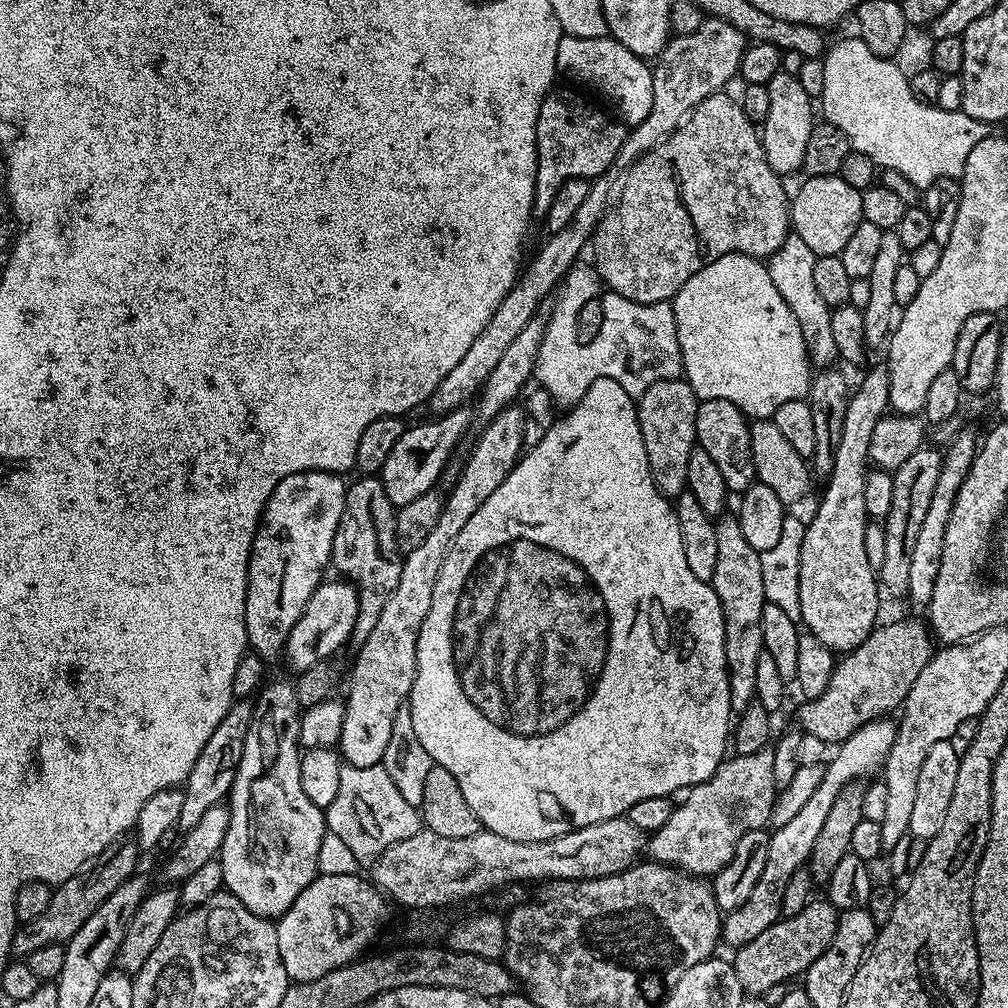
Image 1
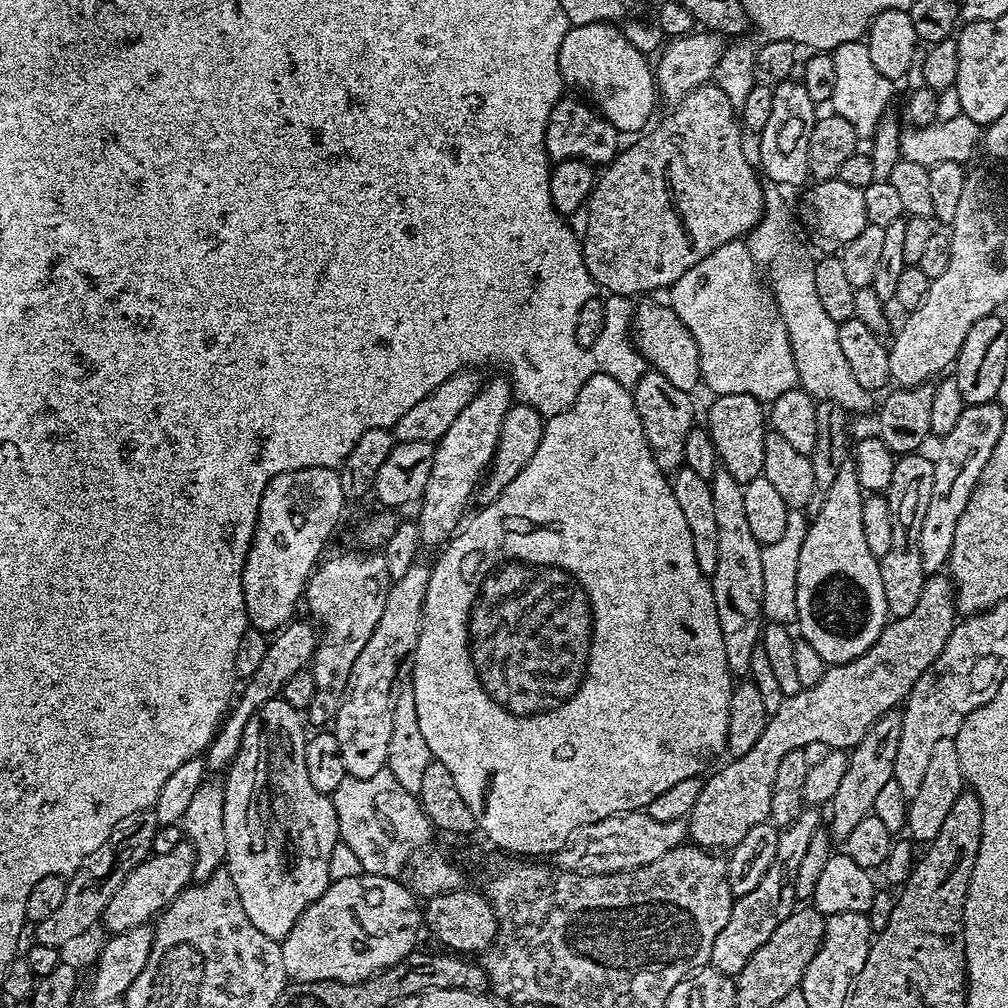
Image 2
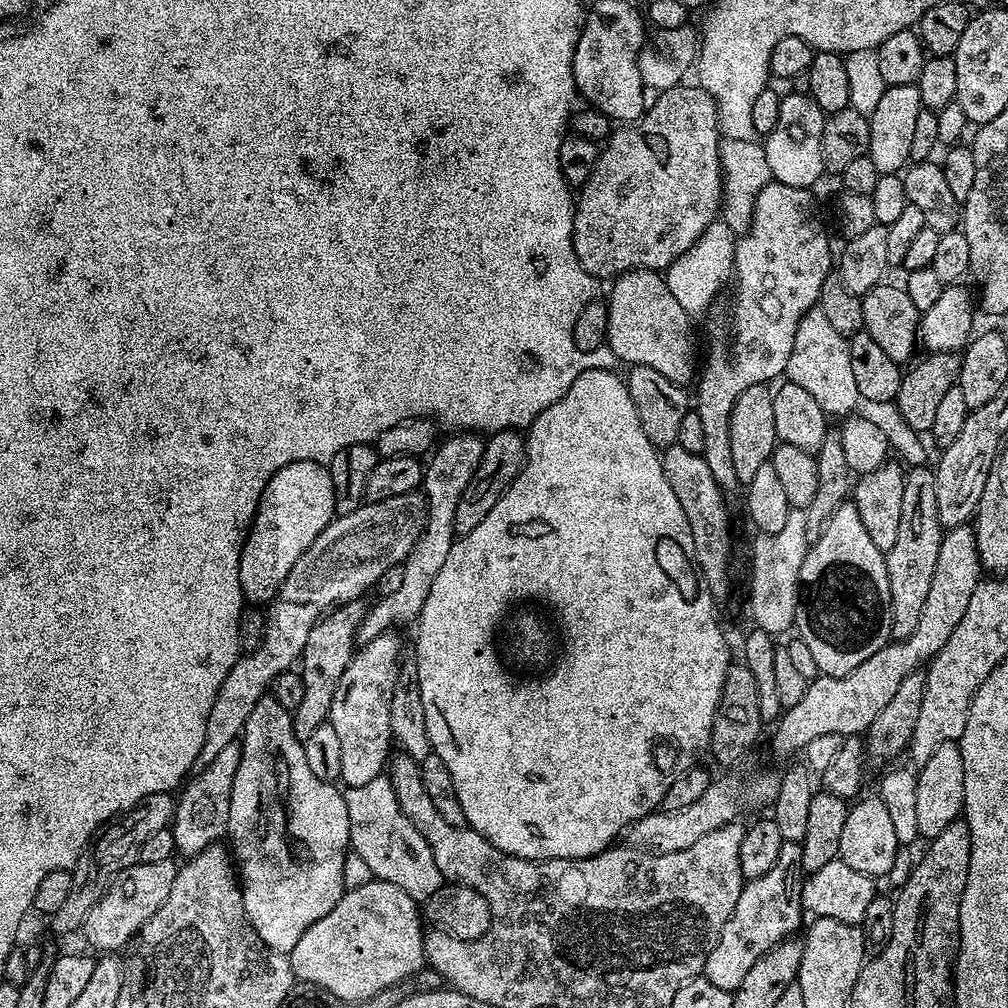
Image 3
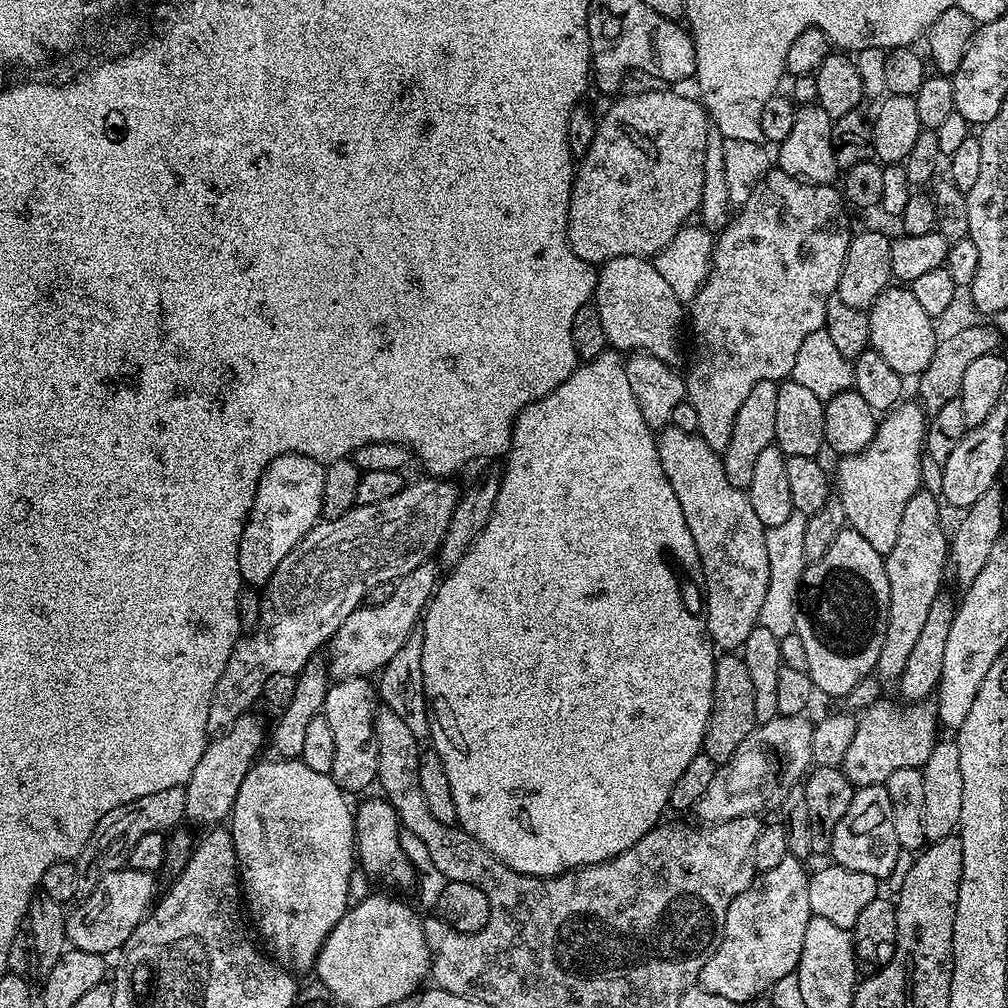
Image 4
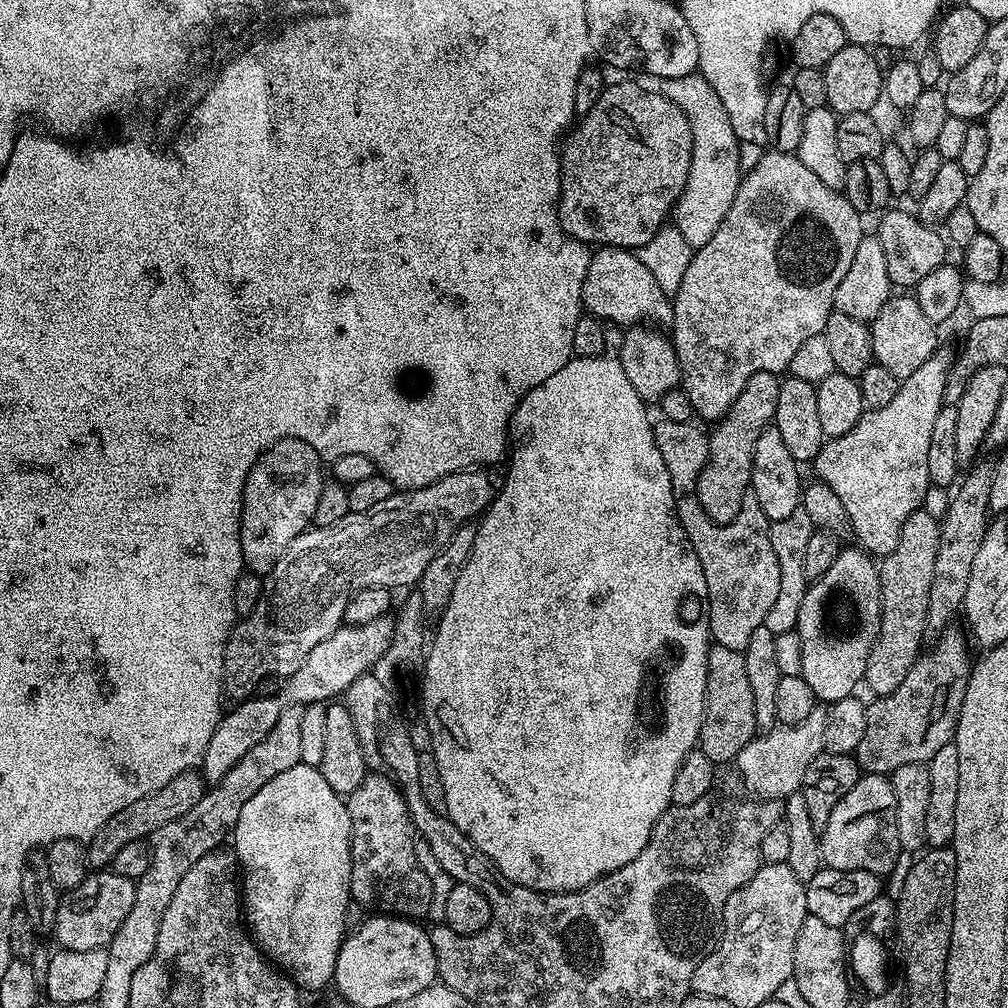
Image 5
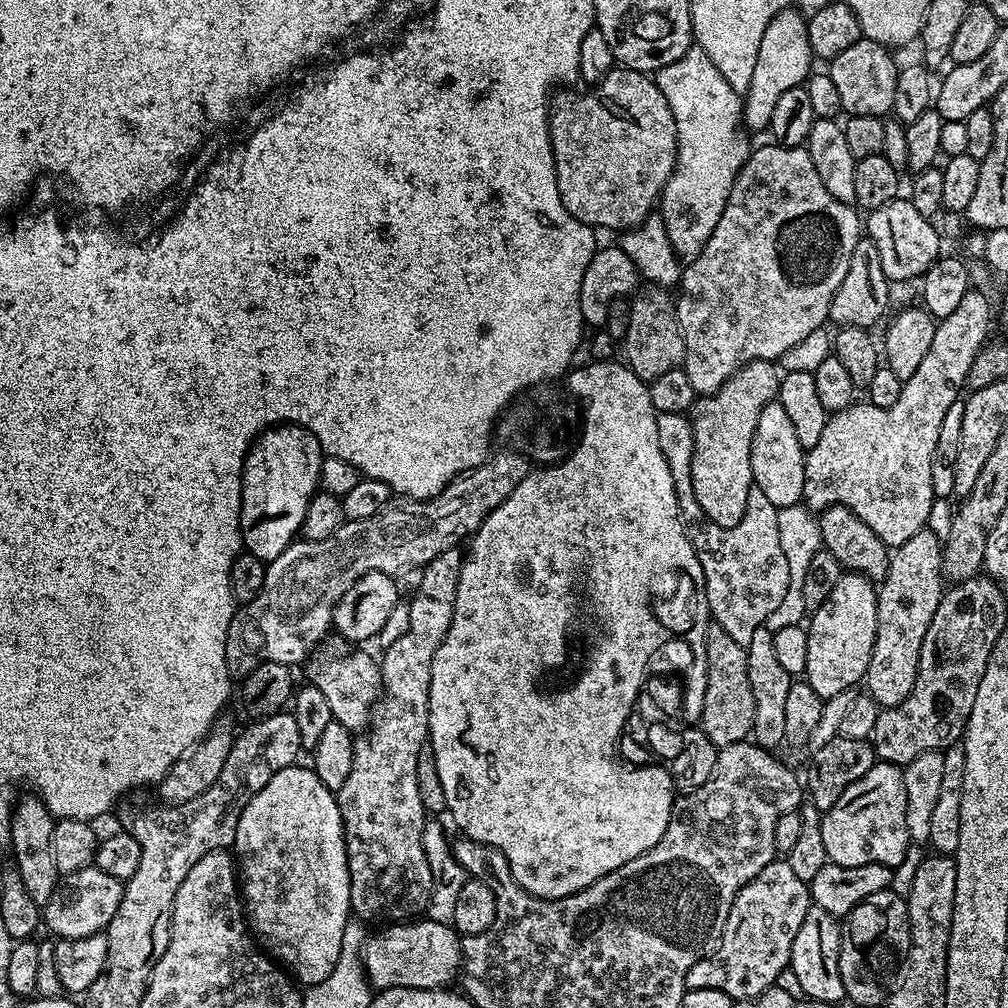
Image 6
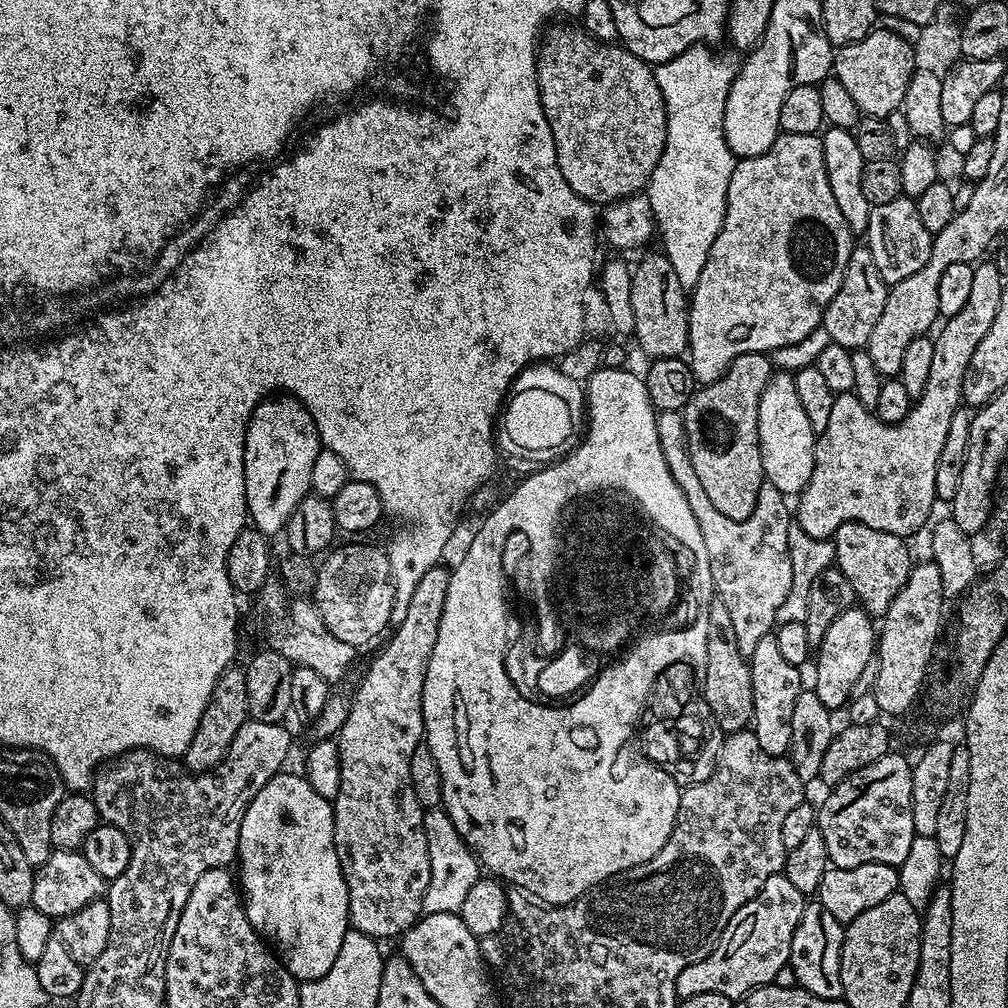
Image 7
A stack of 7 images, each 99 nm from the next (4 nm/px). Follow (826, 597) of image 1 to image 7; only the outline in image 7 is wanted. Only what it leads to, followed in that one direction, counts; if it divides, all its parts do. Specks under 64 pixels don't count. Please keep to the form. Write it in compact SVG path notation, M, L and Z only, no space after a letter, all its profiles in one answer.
M853 606L845 610L842 614L838 614L838 618L834 618L834 622L830 625L830 630L826 630L826 638L822 638L822 642L818 646L818 651L814 656L814 664L816 660L816 684L814 690L818 694L818 698L822 698L822 706L826 706L829 710L843 709L845 705L851 701L851 690L854 682L858 682L862 669L871 656L876 654L876 645L878 643L878 628L874 623L873 617L869 616L863 608Z

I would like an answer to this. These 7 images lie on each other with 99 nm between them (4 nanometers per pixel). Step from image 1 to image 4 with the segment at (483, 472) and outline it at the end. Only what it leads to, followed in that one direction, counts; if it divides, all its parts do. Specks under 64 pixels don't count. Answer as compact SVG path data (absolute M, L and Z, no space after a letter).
M367 676L336 680L326 694L322 715L326 722L330 722L330 731L334 734L334 766L330 775L345 794L364 792L371 784L373 787L377 783L380 753L374 734L377 707L378 692Z

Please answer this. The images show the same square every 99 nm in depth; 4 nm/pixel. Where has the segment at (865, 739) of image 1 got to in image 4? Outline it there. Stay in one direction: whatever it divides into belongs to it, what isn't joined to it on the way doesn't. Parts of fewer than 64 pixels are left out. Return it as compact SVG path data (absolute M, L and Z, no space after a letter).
M791 854L782 858L778 866L755 876L750 886L730 902L720 945L710 954L706 966L702 966L699 987L744 1006L747 1000L763 992L765 995L778 978L786 978L786 974L796 971L802 958L806 926L812 917L808 889L810 872L804 869L804 863L801 857Z

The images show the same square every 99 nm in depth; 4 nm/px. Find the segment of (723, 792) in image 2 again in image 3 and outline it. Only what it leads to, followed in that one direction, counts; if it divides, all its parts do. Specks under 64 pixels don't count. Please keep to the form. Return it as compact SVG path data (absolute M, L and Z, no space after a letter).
M968 524L947 529L940 537L938 562L934 562L934 578L926 593L926 603L918 626L907 640L892 640L884 645L878 654L870 654L862 666L850 670L845 676L822 676L809 683L806 694L794 706L783 709L779 720L775 721L776 733L772 736L772 748L780 756L791 752L799 753L807 744L814 742L821 734L838 734L845 738L867 733L870 722L890 703L902 678L927 665L933 656L946 646L946 638L954 634L954 626L962 622L966 606L970 606L970 594L979 586L982 579L980 555L976 545L976 533Z

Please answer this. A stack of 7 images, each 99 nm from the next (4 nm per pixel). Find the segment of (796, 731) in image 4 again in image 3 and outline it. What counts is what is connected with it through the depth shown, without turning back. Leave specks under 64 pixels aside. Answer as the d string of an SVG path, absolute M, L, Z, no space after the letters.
M748 772L745 776L724 776L721 780L719 777L706 786L706 791L692 805L682 810L657 810L646 814L632 823L626 836L632 839L629 841L635 847L649 852L686 850L686 846L694 846L694 842L710 834L710 830L718 830L723 824L733 823L743 812L751 808L767 809L778 798L779 785L780 776L772 772Z

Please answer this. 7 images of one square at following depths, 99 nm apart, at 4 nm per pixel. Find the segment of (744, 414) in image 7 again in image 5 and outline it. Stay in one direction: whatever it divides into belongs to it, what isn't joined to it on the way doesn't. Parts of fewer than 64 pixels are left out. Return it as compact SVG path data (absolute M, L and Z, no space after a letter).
M759 372L746 382L742 394L728 407L726 415L715 421L716 428L707 437L708 460L703 468L699 469L696 477L696 497L702 510L715 524L728 524L736 517L738 510L742 510L742 498L749 492L752 482L752 467L754 466L754 446L758 438L764 433L765 428L775 421L776 407L778 406L778 390L781 377L774 372Z

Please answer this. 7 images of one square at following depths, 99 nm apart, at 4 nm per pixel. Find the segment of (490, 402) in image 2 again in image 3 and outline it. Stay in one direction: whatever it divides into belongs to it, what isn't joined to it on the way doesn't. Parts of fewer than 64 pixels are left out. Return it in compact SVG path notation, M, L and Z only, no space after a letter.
M457 431L437 443L434 451L427 457L423 465L424 478L422 491L428 502L428 521L414 542L414 550L406 557L402 565L402 582L393 594L377 599L376 604L367 609L363 622L357 632L357 639L364 643L372 641L382 632L393 629L396 625L415 621L425 605L426 597L430 594L430 586L434 586L434 578L438 578L438 570L446 562L446 554L450 554L452 545L457 539L454 530L454 510L458 507L458 498L462 498L462 490L470 486L470 478L474 478L474 470L482 462L484 440L475 432Z

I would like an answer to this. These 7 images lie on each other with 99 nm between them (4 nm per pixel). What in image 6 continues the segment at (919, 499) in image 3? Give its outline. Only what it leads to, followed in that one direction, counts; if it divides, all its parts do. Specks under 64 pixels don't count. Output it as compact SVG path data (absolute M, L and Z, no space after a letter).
M927 526L889 555L888 572L879 581L876 594L878 618L874 650L862 681L863 687L868 687L865 688L867 695L881 709L898 706L914 688L918 658L922 654L922 638L926 638L934 610L938 610L938 602L946 591L940 570L941 555L941 537L935 536Z

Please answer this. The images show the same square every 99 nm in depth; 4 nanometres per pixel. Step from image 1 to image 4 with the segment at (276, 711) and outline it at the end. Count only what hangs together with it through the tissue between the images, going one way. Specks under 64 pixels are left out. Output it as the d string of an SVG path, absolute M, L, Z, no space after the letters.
M298 758L271 759L261 759L253 764L246 778L242 778L242 790L238 790L238 798L232 807L230 831L242 885L242 900L261 938L276 948L275 959L293 974L311 973L330 930L338 926L350 907L347 887L357 863L354 808L348 805L349 797L332 781L331 775L310 770L310 766Z

